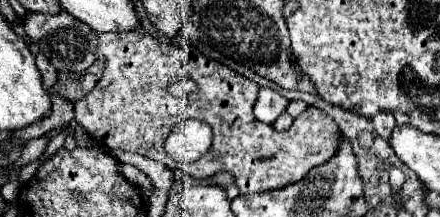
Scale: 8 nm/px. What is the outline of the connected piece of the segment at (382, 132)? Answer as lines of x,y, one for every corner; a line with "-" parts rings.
380,113
380,115
376,115
374,119
372,119
372,123
374,123
374,129
376,129
376,133
382,137
382,139
390,139
390,135
392,135
392,131
394,131
394,127
396,127
396,121
394,121
394,117
390,115
390,113

